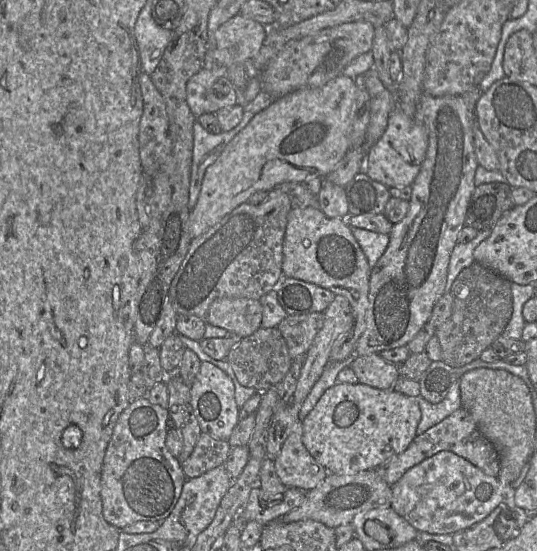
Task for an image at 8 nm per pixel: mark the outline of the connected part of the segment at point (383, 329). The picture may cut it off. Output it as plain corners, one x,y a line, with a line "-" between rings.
423,92
416,117
428,133
426,156
411,185
409,210
399,223
393,225
388,246
371,269
366,328
356,344
355,356
379,354
406,346
428,322
435,303
445,293
450,257
458,243
458,235
465,226
467,207
476,188
474,176
479,164
474,148
475,113
469,108
463,95
434,97

